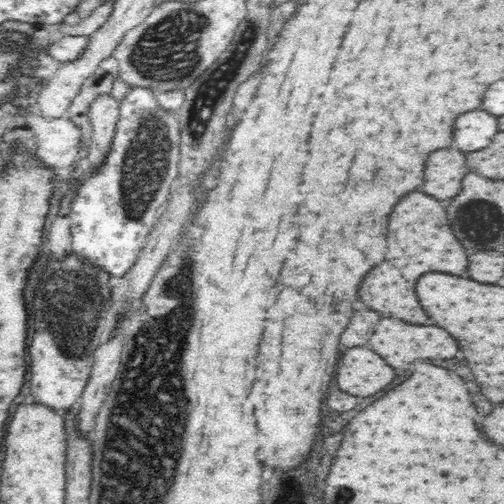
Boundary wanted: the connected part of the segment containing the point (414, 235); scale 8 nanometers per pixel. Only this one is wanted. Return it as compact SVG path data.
M412 192L404 196L398 206L394 208L390 216L387 234L387 250L380 266L376 266L360 286L360 298L362 302L376 312L390 314L394 318L402 318L412 324L434 324L432 318L426 316L422 310L414 282L424 272L446 272L446 274L464 274L468 266L466 250L458 242L458 238L452 234L452 228L446 218L446 210L440 206L438 200L422 194Z

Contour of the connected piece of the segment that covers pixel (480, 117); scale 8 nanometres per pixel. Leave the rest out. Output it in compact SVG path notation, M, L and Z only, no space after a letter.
M474 110L458 116L454 124L454 142L464 152L476 152L490 146L498 131L498 119L494 115Z

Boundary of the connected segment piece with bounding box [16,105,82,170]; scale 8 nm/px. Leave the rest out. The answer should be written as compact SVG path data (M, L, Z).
M34 105L26 109L19 106L16 110L35 134L38 161L54 170L76 165L82 144L82 129L78 125L70 118L46 119Z

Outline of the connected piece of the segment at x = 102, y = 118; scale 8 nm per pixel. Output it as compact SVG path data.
M100 94L90 104L90 123L92 123L91 149L87 156L91 168L100 168L110 152L112 138L116 132L119 118L119 101L110 94Z

